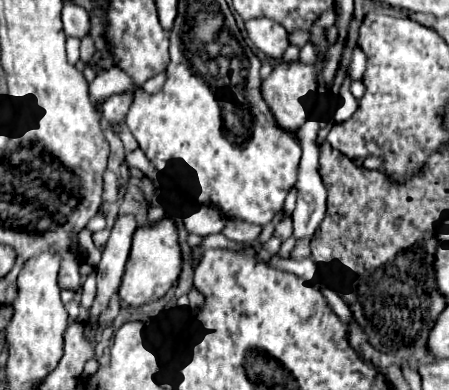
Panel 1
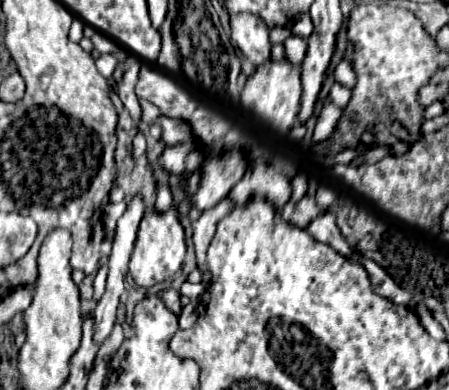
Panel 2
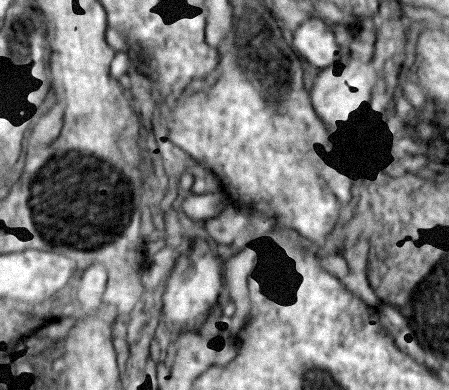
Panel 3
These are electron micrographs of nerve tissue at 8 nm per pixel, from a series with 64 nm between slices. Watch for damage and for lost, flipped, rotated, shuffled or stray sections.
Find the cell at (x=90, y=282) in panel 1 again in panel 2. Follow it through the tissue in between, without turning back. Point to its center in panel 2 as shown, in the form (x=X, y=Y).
(x=102, y=276)

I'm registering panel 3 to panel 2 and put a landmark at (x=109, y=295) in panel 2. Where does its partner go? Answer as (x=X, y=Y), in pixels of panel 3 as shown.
(x=144, y=329)

